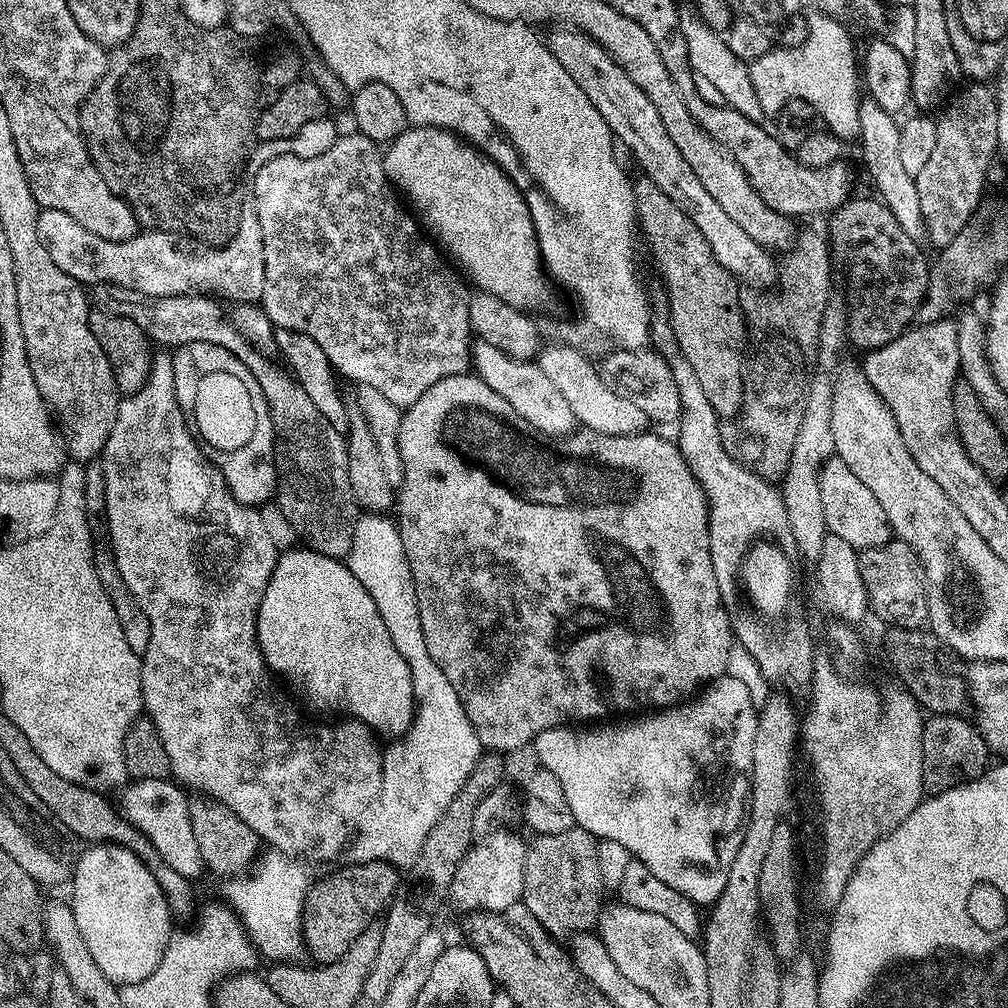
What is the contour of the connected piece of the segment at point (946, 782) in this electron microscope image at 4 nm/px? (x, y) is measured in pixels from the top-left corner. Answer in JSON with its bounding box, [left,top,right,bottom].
[922,715,990,794]

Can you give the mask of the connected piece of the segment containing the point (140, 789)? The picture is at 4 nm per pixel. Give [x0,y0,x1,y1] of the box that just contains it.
[118,779,205,878]

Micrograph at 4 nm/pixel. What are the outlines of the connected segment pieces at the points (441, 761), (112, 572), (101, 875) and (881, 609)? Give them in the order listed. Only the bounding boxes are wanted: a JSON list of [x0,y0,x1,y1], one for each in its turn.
[[346,584,482,866],[83,458,150,658],[70,844,174,986],[858,538,929,628]]

